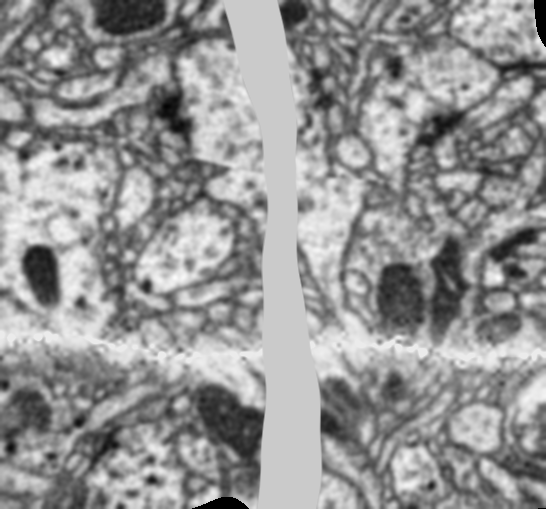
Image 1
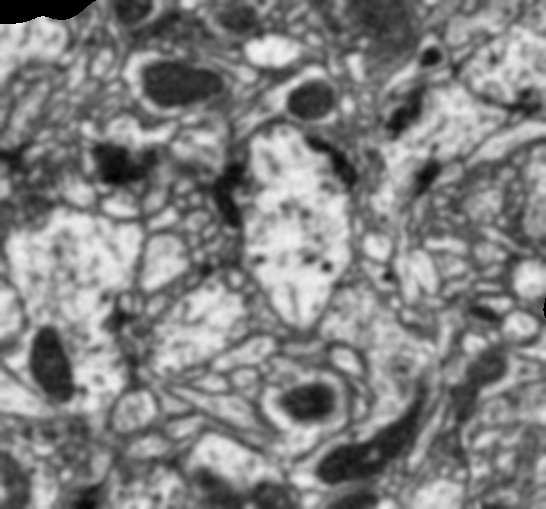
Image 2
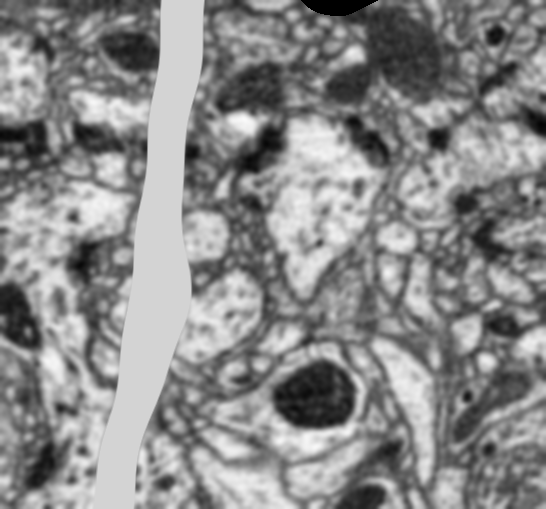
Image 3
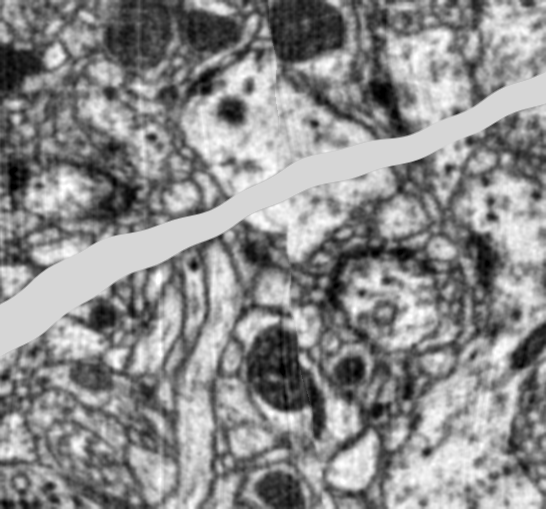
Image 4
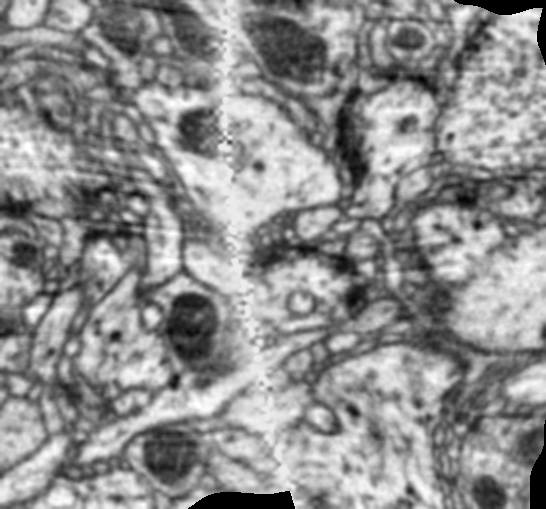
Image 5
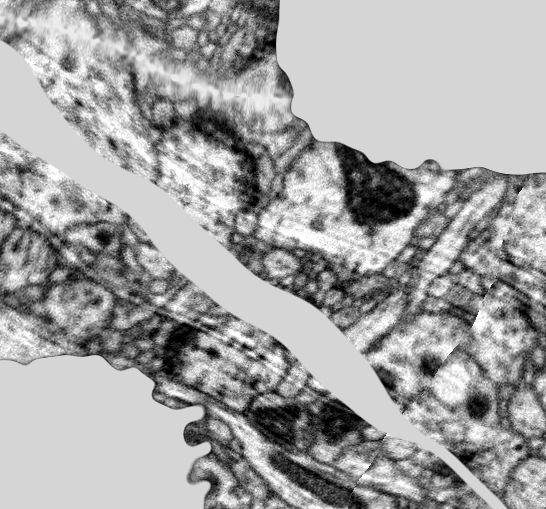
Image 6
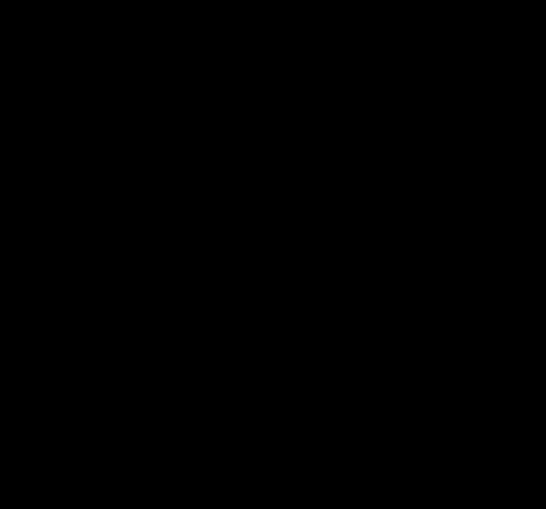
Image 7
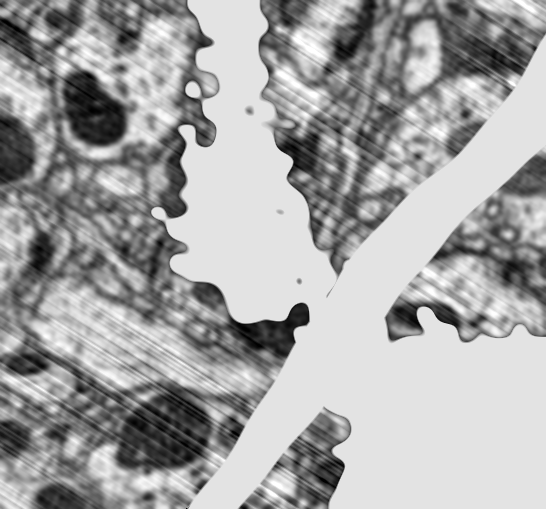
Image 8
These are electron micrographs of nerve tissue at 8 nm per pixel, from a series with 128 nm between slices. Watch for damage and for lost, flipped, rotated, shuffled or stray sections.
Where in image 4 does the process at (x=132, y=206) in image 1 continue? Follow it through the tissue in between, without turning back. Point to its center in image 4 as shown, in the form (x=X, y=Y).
(x=401, y=217)

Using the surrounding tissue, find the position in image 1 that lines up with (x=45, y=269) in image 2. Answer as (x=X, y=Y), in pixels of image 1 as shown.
(x=35, y=195)

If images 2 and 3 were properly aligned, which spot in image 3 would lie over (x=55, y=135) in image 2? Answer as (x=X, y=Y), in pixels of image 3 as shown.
(x=44, y=106)

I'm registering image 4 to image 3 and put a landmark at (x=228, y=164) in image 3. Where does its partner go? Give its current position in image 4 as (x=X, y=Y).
(x=358, y=113)

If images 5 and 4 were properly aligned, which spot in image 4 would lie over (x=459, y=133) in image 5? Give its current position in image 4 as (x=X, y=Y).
(x=496, y=82)

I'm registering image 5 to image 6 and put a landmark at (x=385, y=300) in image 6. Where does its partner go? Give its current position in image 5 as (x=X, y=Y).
(x=193, y=232)

